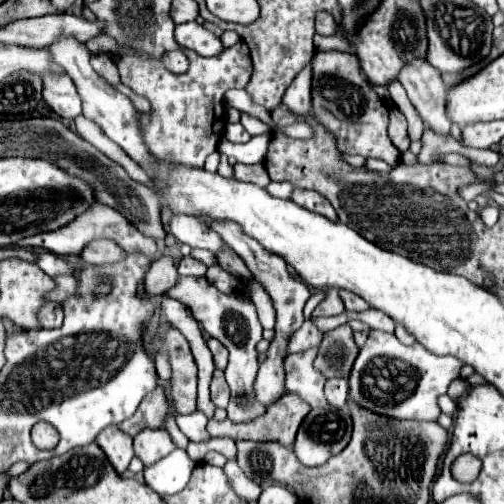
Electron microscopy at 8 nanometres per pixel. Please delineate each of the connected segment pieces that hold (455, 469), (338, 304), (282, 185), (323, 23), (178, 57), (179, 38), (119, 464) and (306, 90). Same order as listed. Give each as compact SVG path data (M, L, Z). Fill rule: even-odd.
M465 453L459 459L455 459L451 467L454 478L460 482L473 481L477 477L479 469L481 469L481 459L479 457L473 457L469 453Z
M329 289L325 293L325 299L315 307L315 317L321 315L341 315L345 311L343 301L339 297L339 289Z
M271 181L267 187L265 187L273 197L281 197L281 199L289 199L291 197L291 191L294 191L294 186L289 182L277 182Z
M325 11L317 13L317 19L315 19L315 29L319 35L335 35L337 33L337 25L333 21L333 17Z
M171 51L171 53L165 53L163 63L165 63L165 67L167 67L169 71L173 71L173 73L183 73L183 71L187 69L187 65L189 65L187 57L183 55L183 51Z
M197 21L191 23L183 23L175 27L175 41L185 47L185 49L193 49L199 55L211 57L223 51L221 39L215 37L211 31L207 31L203 25L199 25Z
M109 427L109 429L103 429L99 435L97 435L97 441L95 441L107 455L107 459L111 461L113 469L121 475L127 467L129 467L129 461L133 459L133 439L127 435L127 433L121 433L119 427Z
M309 65L289 85L287 93L283 95L283 105L287 105L287 109L297 117L305 117L311 111L311 67Z

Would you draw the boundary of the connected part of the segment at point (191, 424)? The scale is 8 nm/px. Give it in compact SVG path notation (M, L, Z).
M199 411L191 413L191 415L175 415L175 421L179 425L179 429L191 439L191 441L203 441L209 439L207 433L207 417Z

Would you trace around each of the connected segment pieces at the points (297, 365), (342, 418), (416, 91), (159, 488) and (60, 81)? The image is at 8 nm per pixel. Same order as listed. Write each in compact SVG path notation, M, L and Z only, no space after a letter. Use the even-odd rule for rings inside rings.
M317 347L289 355L285 359L285 385L287 391L297 393L311 407L325 407L327 405L327 399L323 395L325 377L313 367L315 357Z
M327 405L325 409L311 409L297 431L295 455L303 465L319 467L347 447L351 431L353 425L347 407L333 409Z
M427 59L409 61L399 73L399 83L405 87L409 101L433 131L449 133L451 121L445 115L445 85L437 69L433 69Z
M175 449L173 453L169 453L169 457L147 465L143 469L143 475L145 483L159 495L173 495L187 485L194 467L195 462L183 449Z
M49 73L49 77L43 77L43 101L61 119L75 119L82 113L82 102L75 91L75 83L65 73Z

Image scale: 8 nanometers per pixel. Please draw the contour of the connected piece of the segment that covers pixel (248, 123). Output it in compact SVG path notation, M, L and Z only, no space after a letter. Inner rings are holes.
M241 113L241 125L247 129L247 133L251 133L251 135L261 135L261 133L267 133L269 131L269 127L263 123L263 121L259 121L259 119L255 119L255 117L251 117L251 115L247 115L247 113Z

